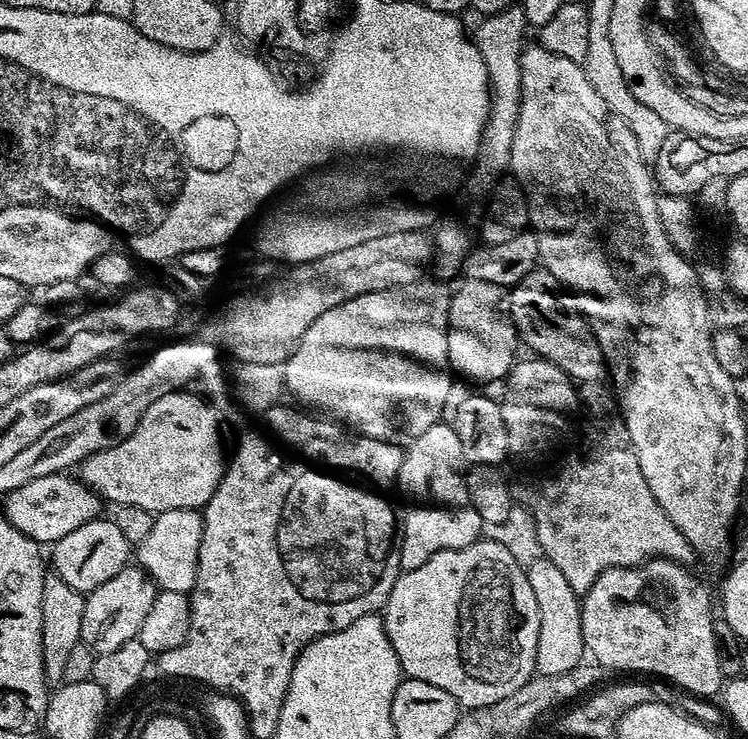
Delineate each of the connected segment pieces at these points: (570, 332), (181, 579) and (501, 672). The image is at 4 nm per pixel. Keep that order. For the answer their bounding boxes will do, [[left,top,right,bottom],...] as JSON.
[[508,268,606,384],[134,509,203,593],[382,538,538,709]]

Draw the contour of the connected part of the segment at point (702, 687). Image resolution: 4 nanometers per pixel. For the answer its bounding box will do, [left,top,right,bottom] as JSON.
[580,558,726,697]

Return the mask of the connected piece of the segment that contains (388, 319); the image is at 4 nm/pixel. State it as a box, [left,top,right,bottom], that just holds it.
[282,282,454,442]

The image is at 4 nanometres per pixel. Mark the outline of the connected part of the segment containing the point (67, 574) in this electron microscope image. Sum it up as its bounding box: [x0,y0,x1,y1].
[50,518,130,594]

